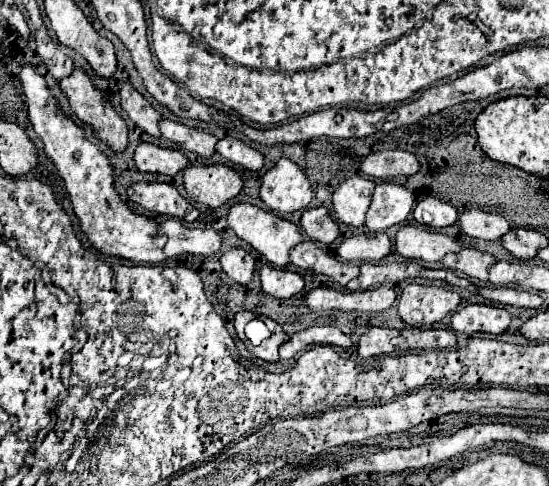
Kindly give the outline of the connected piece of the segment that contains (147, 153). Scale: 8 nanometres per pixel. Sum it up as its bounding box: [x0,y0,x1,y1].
[134,143,190,177]

